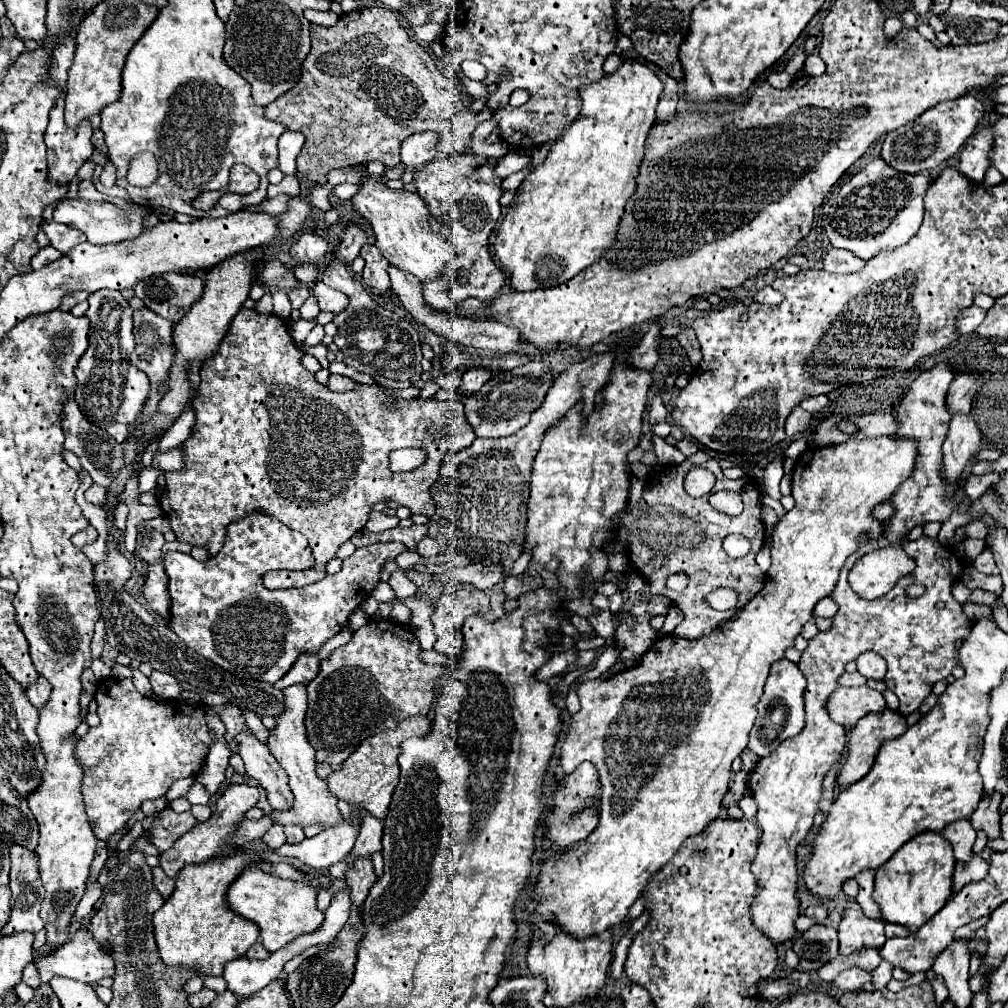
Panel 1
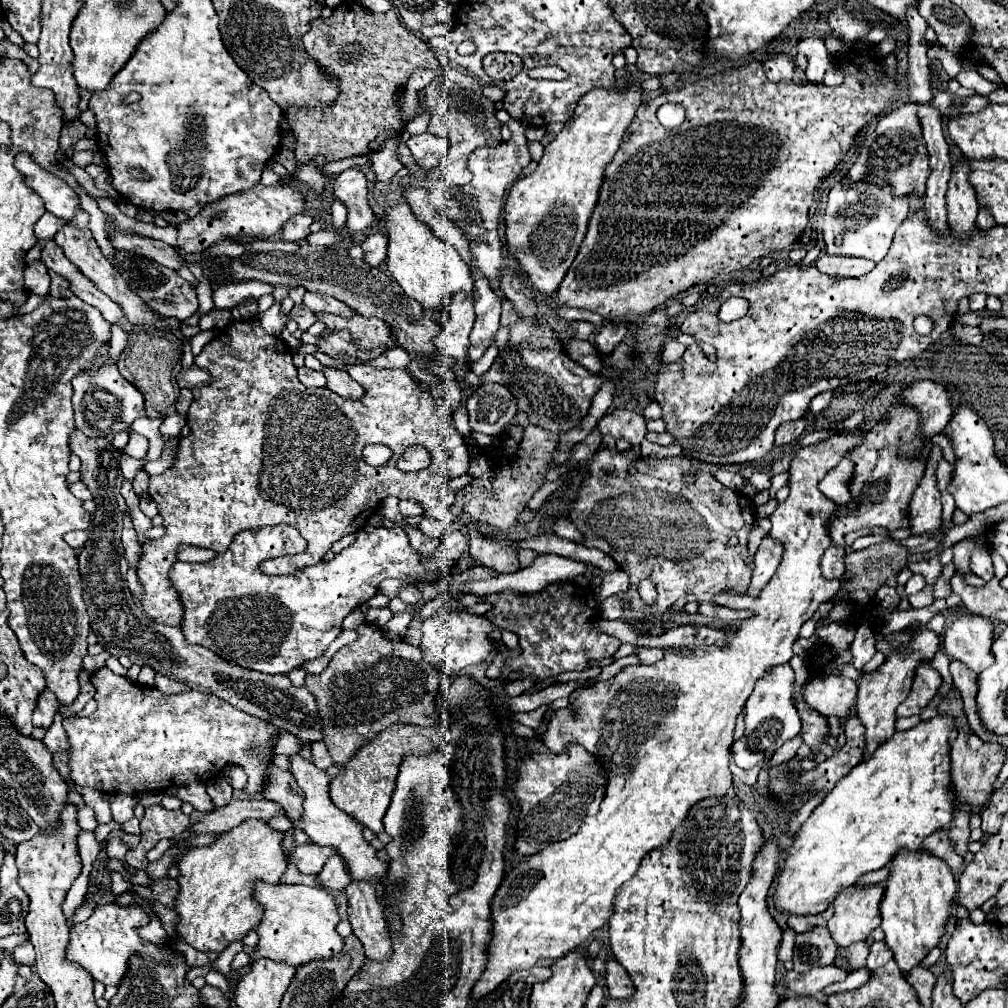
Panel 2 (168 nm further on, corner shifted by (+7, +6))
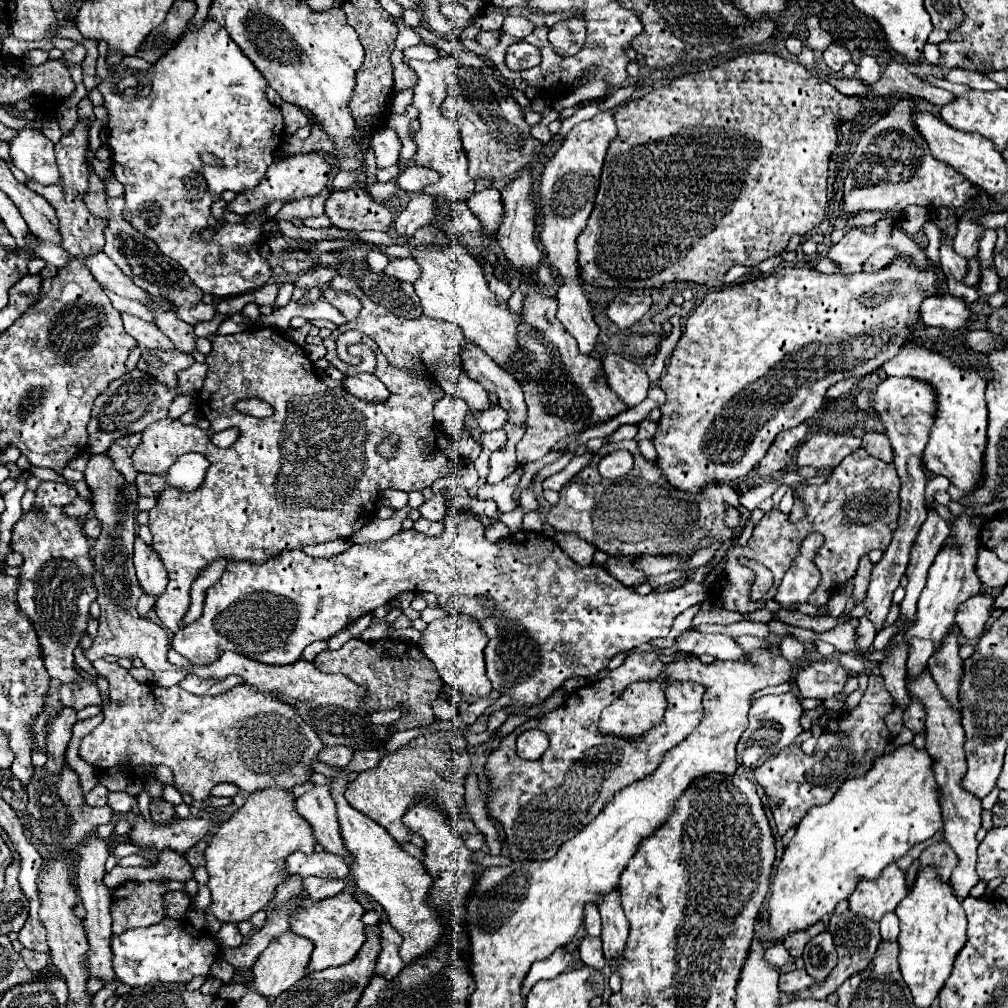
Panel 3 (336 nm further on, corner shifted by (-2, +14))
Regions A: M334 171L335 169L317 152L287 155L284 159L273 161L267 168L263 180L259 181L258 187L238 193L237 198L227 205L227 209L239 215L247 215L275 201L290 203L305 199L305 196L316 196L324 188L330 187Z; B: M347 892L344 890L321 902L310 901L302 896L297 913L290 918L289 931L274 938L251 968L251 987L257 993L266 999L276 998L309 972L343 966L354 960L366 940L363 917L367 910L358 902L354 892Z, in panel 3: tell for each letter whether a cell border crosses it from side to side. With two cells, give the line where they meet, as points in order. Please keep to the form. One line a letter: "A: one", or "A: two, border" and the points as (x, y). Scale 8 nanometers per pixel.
A: one
B: two, border (289, 931), (291, 930), (307, 937), (312, 942), (313, 947), (307, 967), (309, 971)

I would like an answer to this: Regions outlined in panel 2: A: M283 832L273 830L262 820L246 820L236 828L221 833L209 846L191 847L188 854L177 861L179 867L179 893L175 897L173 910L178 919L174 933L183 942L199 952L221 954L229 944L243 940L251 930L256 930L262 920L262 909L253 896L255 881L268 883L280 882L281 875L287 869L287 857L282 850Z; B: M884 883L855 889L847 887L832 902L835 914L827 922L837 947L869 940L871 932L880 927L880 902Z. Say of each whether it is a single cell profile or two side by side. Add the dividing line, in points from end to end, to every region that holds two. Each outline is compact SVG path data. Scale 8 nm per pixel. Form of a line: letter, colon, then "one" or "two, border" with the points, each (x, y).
A: one
B: one

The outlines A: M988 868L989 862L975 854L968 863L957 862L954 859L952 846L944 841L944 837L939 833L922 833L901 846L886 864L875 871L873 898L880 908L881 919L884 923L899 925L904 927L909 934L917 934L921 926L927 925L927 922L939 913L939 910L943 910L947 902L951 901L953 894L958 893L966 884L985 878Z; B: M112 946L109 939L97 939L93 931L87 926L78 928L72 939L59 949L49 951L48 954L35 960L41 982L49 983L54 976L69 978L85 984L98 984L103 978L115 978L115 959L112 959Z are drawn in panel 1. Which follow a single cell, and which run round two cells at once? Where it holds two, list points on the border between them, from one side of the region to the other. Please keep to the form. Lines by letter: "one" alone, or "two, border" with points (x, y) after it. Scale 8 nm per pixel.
A: two, border (957, 862), (954, 865), (952, 876), (953, 893)
B: one

